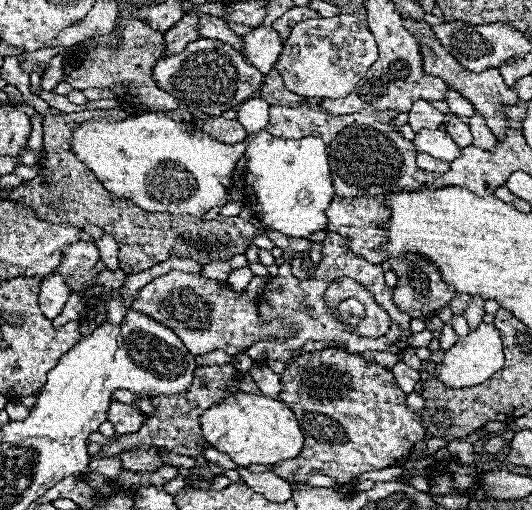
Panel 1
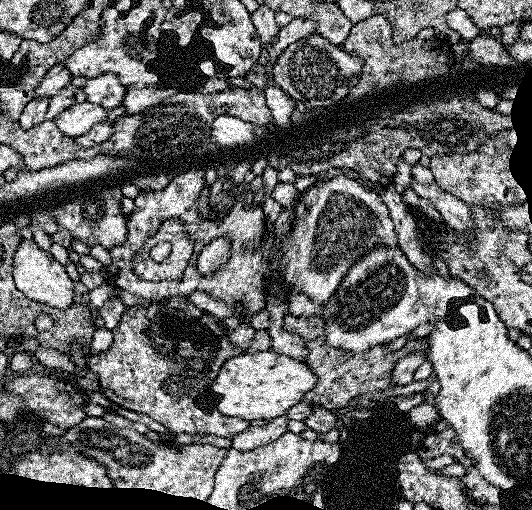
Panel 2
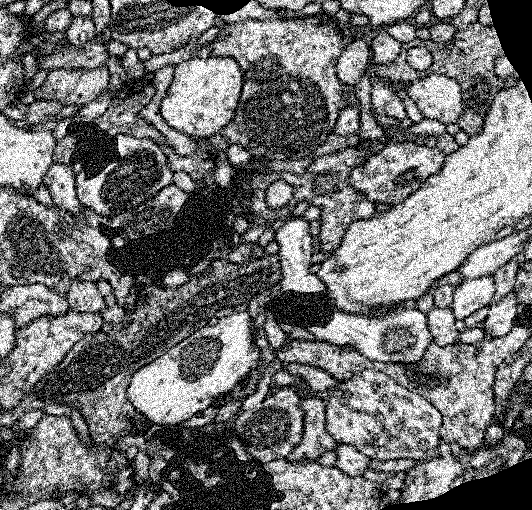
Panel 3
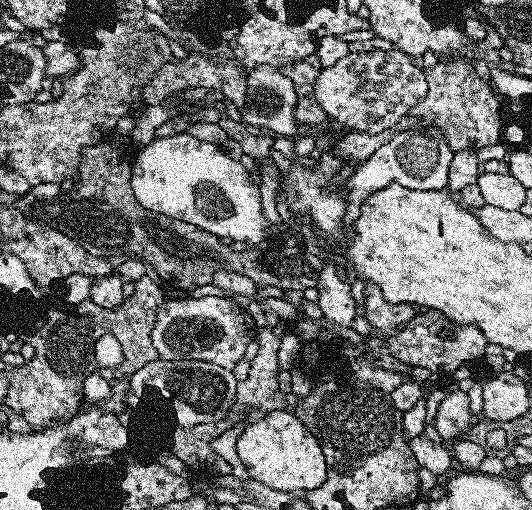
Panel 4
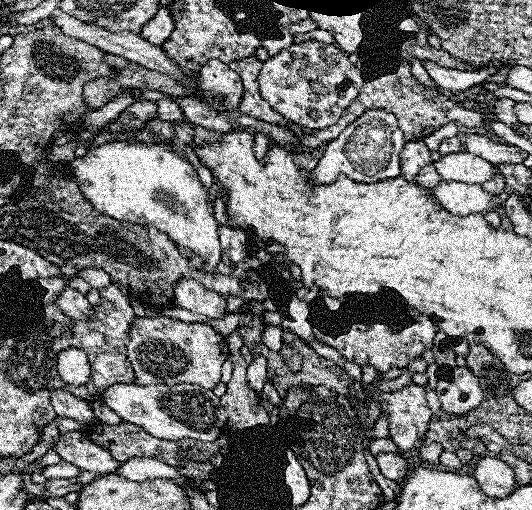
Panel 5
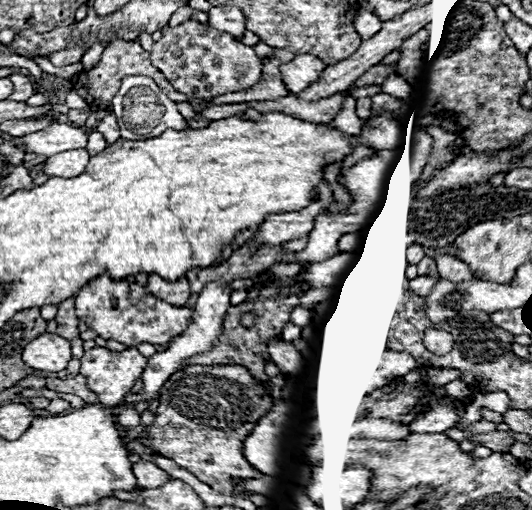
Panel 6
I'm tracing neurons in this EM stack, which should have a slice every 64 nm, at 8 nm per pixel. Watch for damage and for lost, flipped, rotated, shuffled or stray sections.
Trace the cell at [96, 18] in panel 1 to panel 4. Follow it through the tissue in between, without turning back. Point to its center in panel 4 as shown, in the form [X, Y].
[59, 61]

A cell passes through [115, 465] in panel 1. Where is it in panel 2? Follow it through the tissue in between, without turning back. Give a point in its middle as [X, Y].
[424, 416]

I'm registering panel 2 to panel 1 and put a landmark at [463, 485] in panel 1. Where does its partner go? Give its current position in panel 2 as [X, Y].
[45, 409]

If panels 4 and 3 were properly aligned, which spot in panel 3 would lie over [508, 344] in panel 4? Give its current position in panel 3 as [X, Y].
[462, 149]

